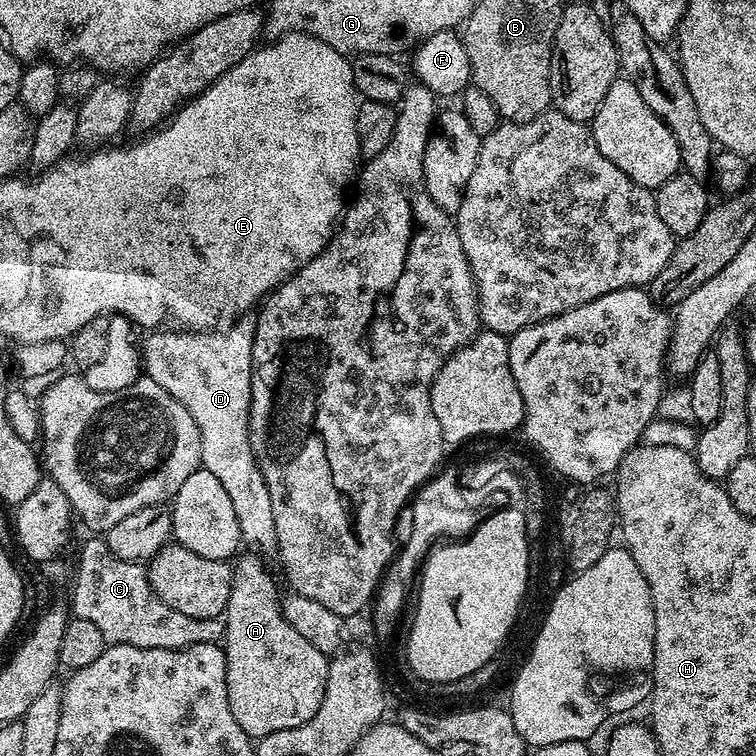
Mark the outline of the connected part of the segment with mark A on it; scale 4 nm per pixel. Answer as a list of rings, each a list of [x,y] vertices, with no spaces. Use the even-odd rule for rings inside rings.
[[[241,555],[239,559],[235,561],[232,569],[230,602],[225,606],[222,617],[222,623],[224,625],[222,647],[224,650],[224,657],[226,658],[226,694],[230,702],[230,714],[234,714],[238,726],[242,726],[242,730],[246,730],[248,736],[259,738],[274,734],[278,730],[290,730],[291,728],[302,726],[306,722],[310,722],[310,718],[314,718],[314,714],[318,714],[318,706],[322,706],[322,698],[326,690],[326,674],[328,673],[329,657],[322,650],[318,650],[318,646],[310,646],[310,642],[306,642],[306,638],[302,638],[302,634],[298,634],[298,630],[294,630],[294,626],[290,622],[286,622],[282,604],[278,596],[276,600],[276,584],[272,581],[271,574],[260,565],[262,560],[259,555],[248,555],[252,556],[242,557],[243,555]]]

